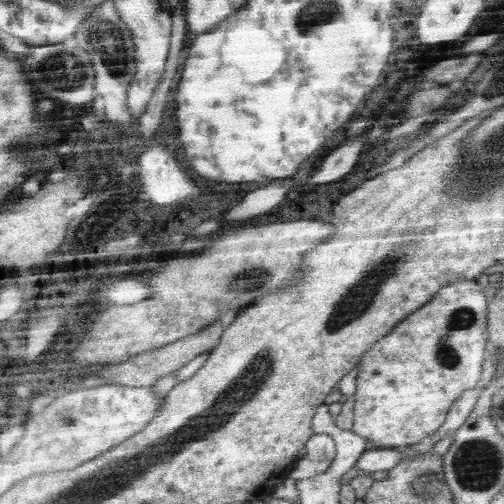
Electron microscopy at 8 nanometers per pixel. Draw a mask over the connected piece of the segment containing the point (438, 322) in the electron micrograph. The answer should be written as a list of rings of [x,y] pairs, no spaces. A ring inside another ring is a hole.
[[[463,279],[462,281],[454,282],[452,285],[447,285],[430,302],[421,306],[420,309],[406,317],[404,321],[394,326],[394,329],[390,330],[386,337],[382,337],[381,340],[370,346],[370,349],[366,350],[364,356],[358,362],[356,392],[353,394],[355,396],[355,404],[353,406],[354,422],[351,431],[358,436],[364,437],[368,441],[369,447],[382,449],[401,449],[406,448],[407,445],[417,445],[419,442],[423,442],[428,434],[434,434],[446,420],[448,409],[450,409],[450,405],[454,403],[454,400],[462,395],[464,391],[476,386],[480,380],[481,366],[483,365],[483,359],[488,347],[488,325],[486,325],[486,322],[488,322],[488,300],[486,300],[486,294],[476,284],[476,280]]]

